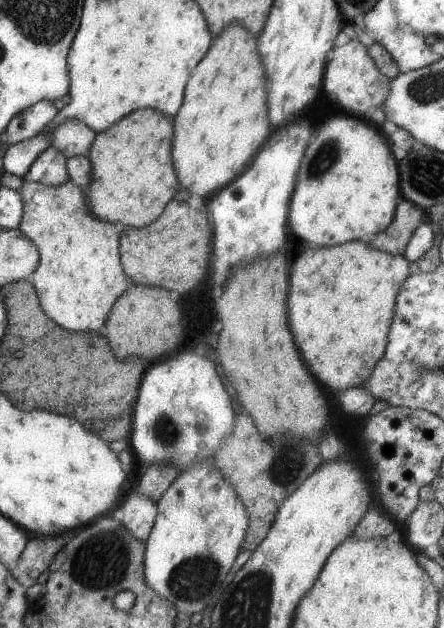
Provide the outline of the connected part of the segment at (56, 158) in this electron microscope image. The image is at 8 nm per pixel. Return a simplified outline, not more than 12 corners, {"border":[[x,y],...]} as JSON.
{"border":[[49,145],[24,180],[61,186],[71,180],[66,156]]}

